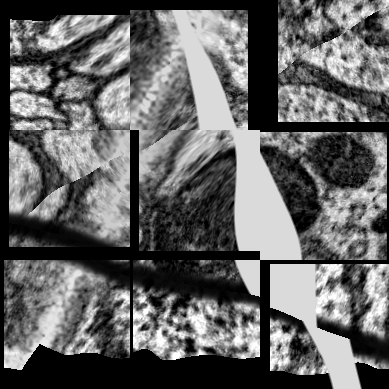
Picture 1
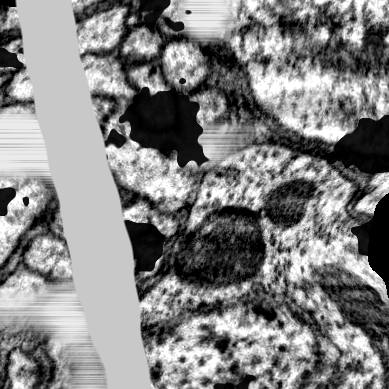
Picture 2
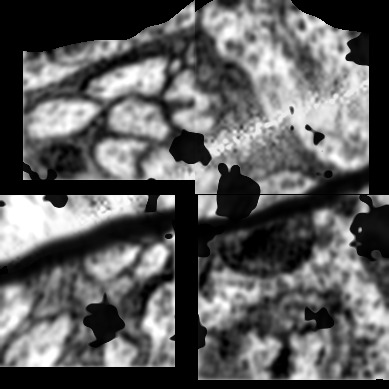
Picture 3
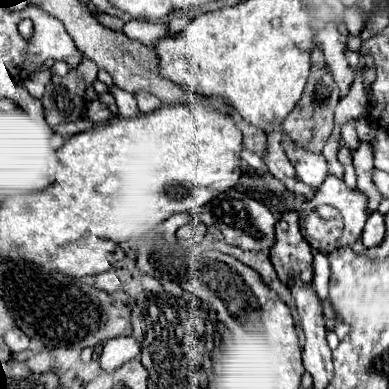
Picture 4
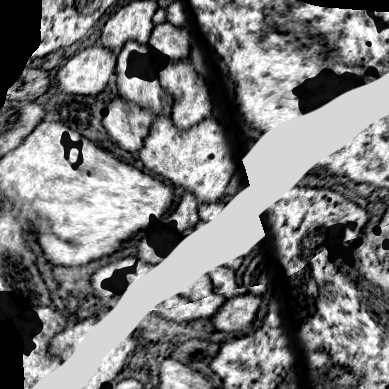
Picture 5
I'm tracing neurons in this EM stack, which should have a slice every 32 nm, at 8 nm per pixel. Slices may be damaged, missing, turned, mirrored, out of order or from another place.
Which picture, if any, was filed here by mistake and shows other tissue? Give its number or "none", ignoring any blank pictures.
4

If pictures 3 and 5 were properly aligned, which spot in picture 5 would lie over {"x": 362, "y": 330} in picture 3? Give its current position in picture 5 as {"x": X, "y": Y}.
{"x": 374, "y": 384}

